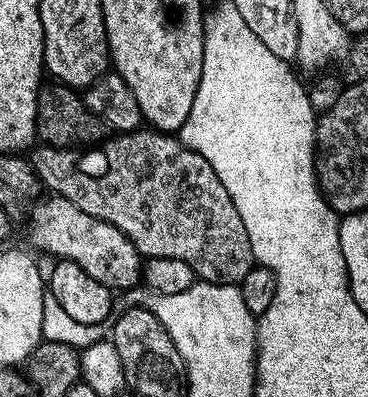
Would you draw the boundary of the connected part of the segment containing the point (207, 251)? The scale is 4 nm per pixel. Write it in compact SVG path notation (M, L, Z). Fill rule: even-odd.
M140 128L129 134L119 134L118 136L111 137L108 137L102 144L96 145L94 148L84 149L82 152L76 152L74 149L58 150L55 146L40 145L38 147L40 150L32 149L30 151L29 161L31 163L31 169L35 171L35 176L39 179L40 183L46 189L47 186L51 189L48 191L52 195L69 200L77 208L81 208L81 212L85 212L97 220L105 220L109 224L113 224L113 228L120 230L136 246L140 255L146 256L147 258L185 260L185 264L189 264L189 268L193 268L196 279L205 282L218 282L220 284L238 284L242 282L243 277L253 268L249 236L245 232L245 224L241 220L241 216L237 212L237 208L233 204L229 192L225 192L225 184L221 184L217 180L217 172L213 172L209 160L205 160L205 156L201 156L197 152L188 150L179 141L178 137L172 136L167 132L160 132L154 128Z

